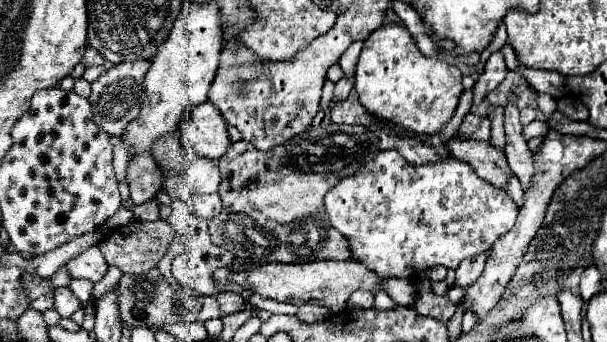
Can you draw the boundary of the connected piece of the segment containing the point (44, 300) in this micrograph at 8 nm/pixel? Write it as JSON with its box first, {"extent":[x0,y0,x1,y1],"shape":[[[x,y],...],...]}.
{"extent":[29,292,54,312],"shape":[[[53,292],[47,293],[47,295],[42,295],[39,297],[37,302],[31,302],[29,308],[43,312],[46,309],[51,309],[54,307],[54,296]]]}

